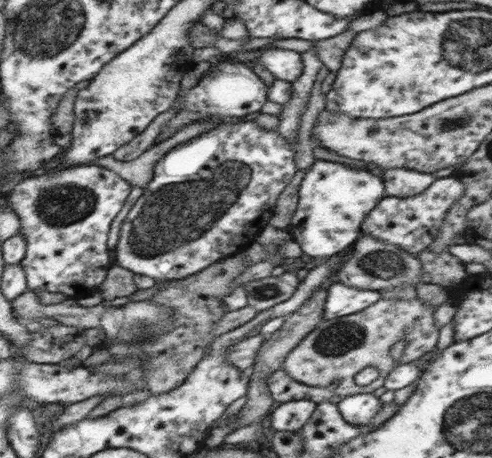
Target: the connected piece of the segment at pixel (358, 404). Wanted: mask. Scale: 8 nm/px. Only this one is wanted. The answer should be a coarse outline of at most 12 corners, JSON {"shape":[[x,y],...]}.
{"shape":[[374,394],[335,399],[351,425],[370,425],[382,404]]}

